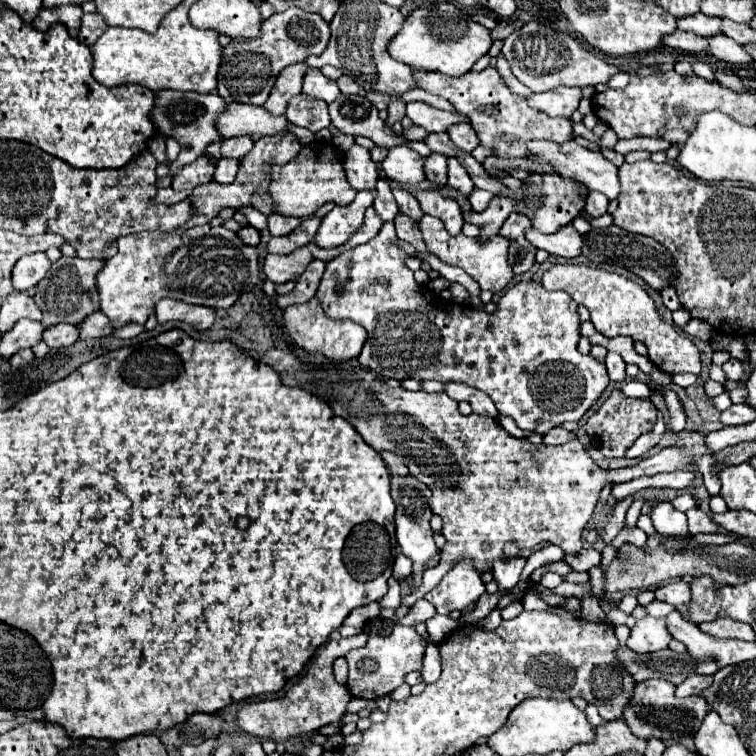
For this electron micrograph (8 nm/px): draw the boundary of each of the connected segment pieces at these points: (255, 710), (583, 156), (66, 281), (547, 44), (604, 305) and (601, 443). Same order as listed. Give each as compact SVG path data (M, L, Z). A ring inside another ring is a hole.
M360 633L352 638L340 638L340 640L326 642L312 658L312 664L310 664L306 676L302 676L288 690L288 694L284 698L254 702L254 704L246 704L244 708L240 708L236 714L238 728L256 738L262 738L262 740L288 740L292 736L310 734L310 732L316 732L320 726L338 722L346 714L346 706L352 700L352 696L346 686L336 682L336 678L332 674L332 664L336 658L346 656L350 650L364 646L368 638L367 634Z
M570 140L566 144L554 144L554 142L530 142L530 158L532 160L544 160L554 164L554 168L558 170L560 176L564 178L572 178L578 180L582 184L586 184L590 190L598 190L602 192L608 200L616 200L620 194L620 180L618 180L618 168L606 160L600 152L590 150L580 146L578 142Z
M60 258L56 260L48 274L38 282L38 290L34 294L34 300L38 308L42 310L44 326L68 322L76 324L82 322L86 316L98 310L98 294L96 294L96 272L102 268L104 262L100 260L82 260L82 258Z
M528 22L520 30L512 32L502 46L502 56L508 60L512 74L528 86L532 92L546 92L556 86L596 86L606 84L612 74L620 72L616 66L604 62L600 56L586 50L572 36L542 26L538 22Z
M554 264L548 272L544 272L542 286L546 290L564 290L572 296L574 302L586 306L590 312L590 322L606 338L628 334L634 338L634 342L646 344L648 358L654 362L656 368L664 372L700 374L700 352L694 342L688 336L676 332L658 316L654 300L636 282L616 272L590 268L586 264Z
M612 390L612 394L604 400L604 404L594 412L586 422L586 434L590 436L590 442L608 458L622 458L626 456L626 450L632 446L632 442L642 436L644 432L652 430L656 424L656 408L652 402L644 400L630 400L620 390Z

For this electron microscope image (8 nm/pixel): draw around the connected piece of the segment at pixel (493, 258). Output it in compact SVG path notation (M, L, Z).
M424 216L420 220L420 228L422 228L422 234L424 234L424 242L428 246L428 250L432 254L436 254L442 262L450 264L450 266L460 266L464 268L478 284L482 290L490 290L490 292L500 292L504 290L514 274L512 274L512 268L508 266L508 240L500 238L500 236L494 236L492 240L486 240L484 244L480 244L480 241L473 237L464 236L464 234L458 234L458 236L450 236L446 230L444 230L444 224L434 218L434 216Z

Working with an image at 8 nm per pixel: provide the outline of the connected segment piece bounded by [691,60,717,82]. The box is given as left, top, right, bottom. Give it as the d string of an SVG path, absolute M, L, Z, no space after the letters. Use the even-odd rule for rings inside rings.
M694 60L693 62L691 62L691 64L692 64L692 69L694 70L694 73L696 75L708 81L717 82L713 70L708 64L698 60Z

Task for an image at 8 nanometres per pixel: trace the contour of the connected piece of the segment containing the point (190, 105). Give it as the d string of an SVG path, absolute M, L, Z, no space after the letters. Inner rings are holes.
M160 90L156 92L156 106L152 110L152 120L164 136L172 136L182 144L182 150L174 162L170 162L170 176L174 178L186 164L192 164L198 156L206 152L206 148L220 140L216 118L224 114L226 102L216 92L200 94L200 92L178 92L178 90Z

